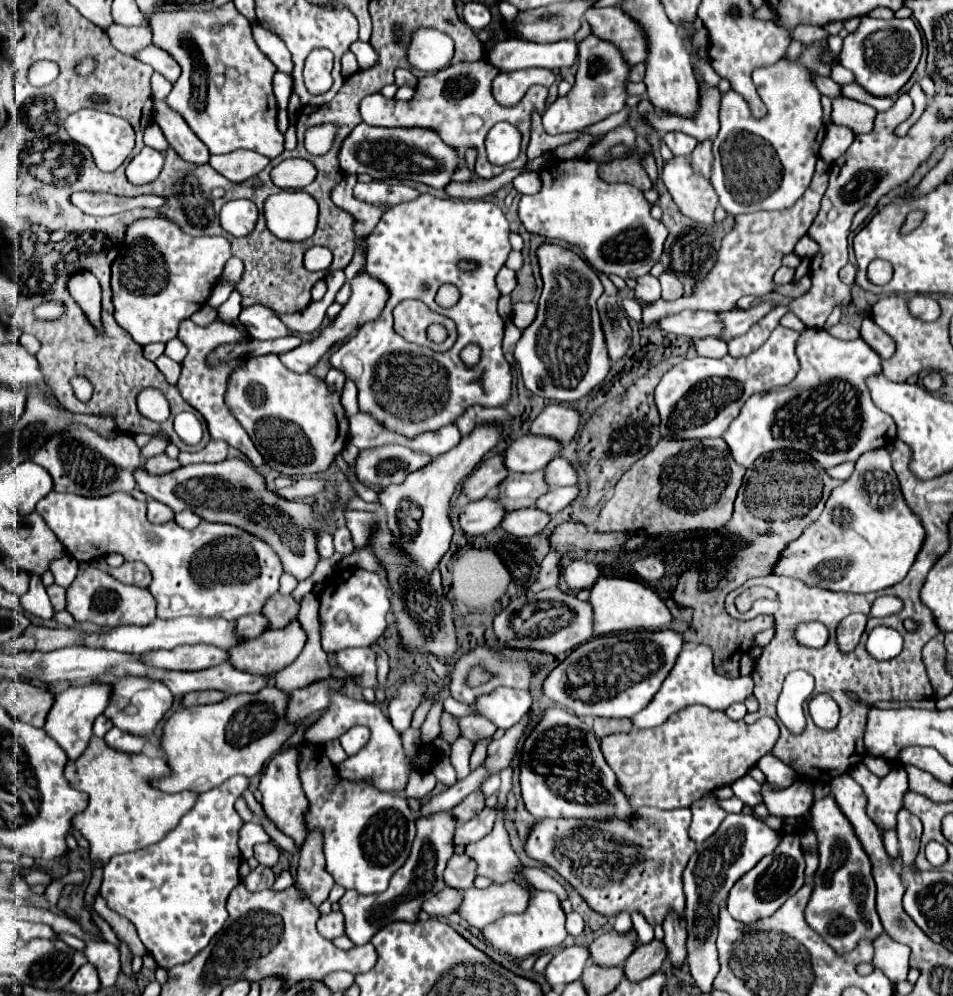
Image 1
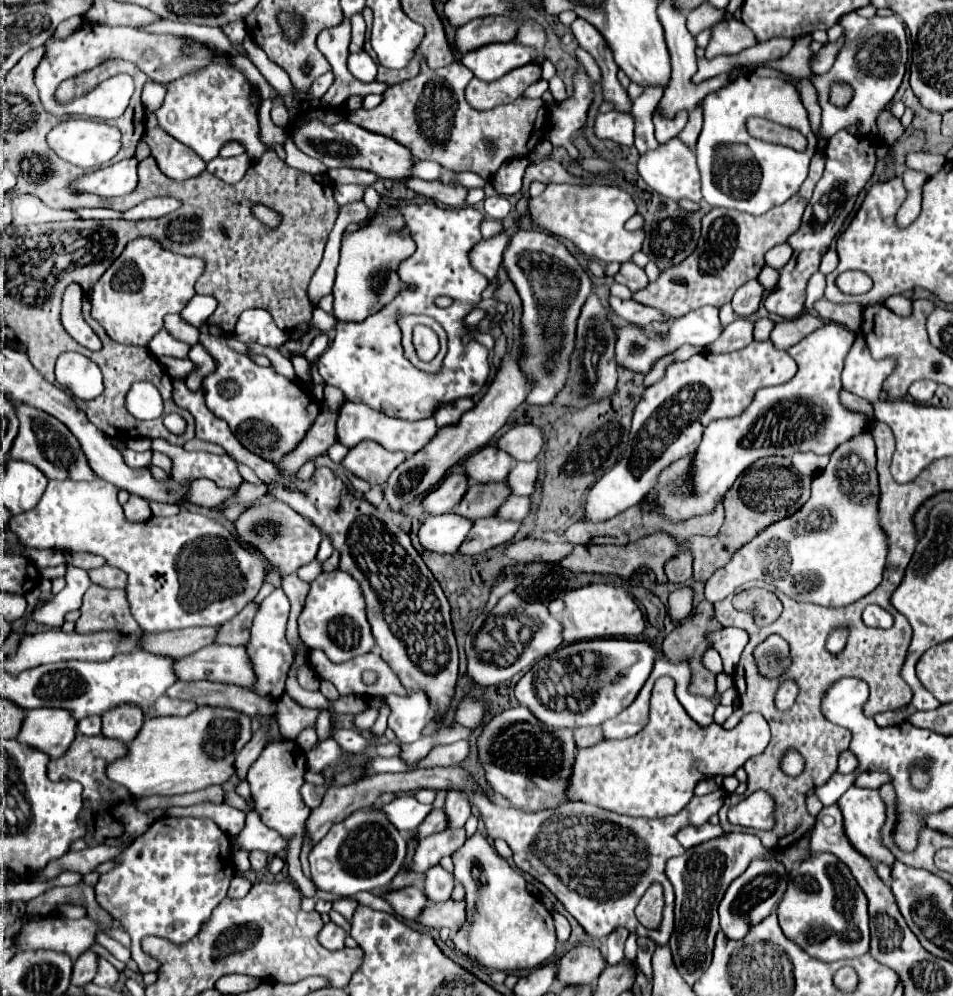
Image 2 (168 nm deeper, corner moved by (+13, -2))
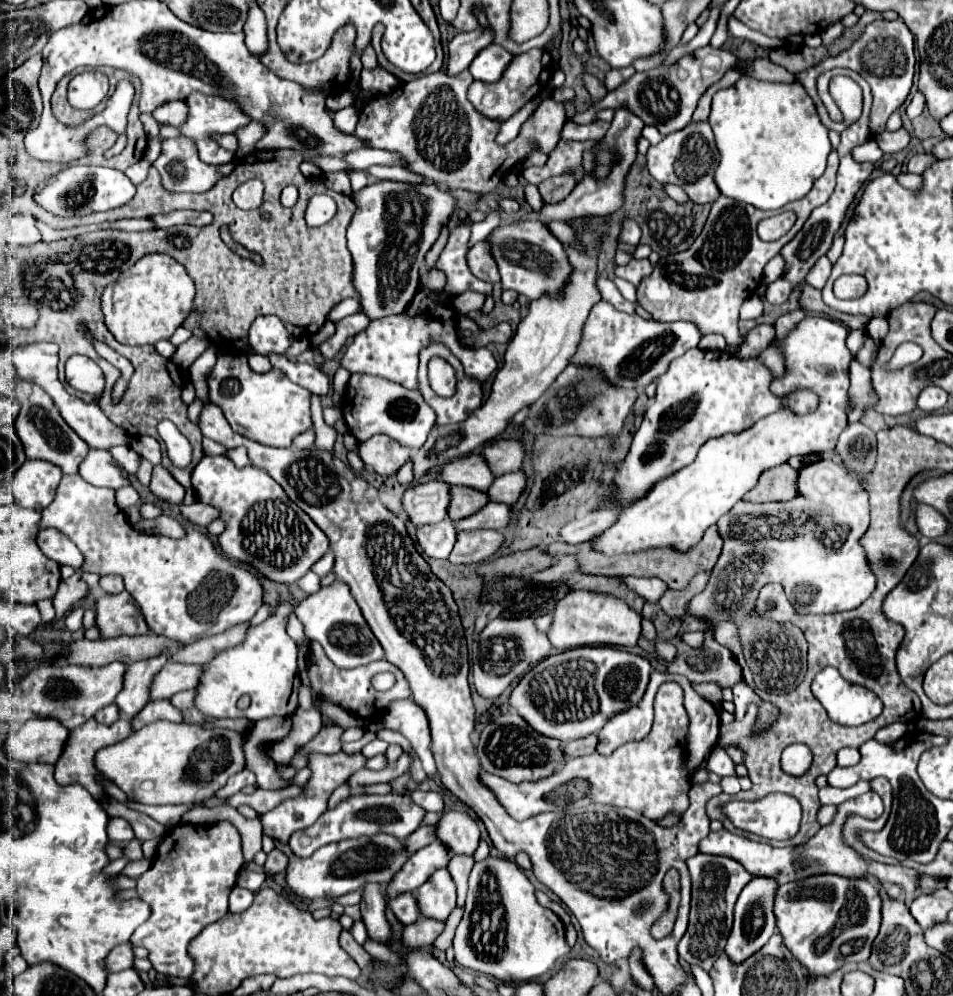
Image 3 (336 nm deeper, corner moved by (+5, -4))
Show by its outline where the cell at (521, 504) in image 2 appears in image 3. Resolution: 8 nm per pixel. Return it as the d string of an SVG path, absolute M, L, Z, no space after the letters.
M487 503L479 513L463 519L463 521L455 521L455 527L459 531L465 529L505 529L511 523L511 505L505 503Z

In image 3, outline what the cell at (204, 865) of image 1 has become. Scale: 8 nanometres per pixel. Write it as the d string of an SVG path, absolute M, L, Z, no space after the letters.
M231 823L177 825L169 829L151 869L137 879L135 887L137 897L151 907L151 915L133 933L131 943L149 951L149 961L157 973L175 977L189 977L193 973L187 947L205 925L227 915L229 891L237 883L241 865L241 837Z

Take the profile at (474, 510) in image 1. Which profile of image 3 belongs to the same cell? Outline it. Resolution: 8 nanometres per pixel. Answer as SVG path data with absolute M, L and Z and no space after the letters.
M447 517L435 525L423 525L417 529L417 541L425 555L433 559L447 559L457 541L455 523Z

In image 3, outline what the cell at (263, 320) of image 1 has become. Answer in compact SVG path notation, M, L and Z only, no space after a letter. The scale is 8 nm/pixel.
M275 315L258 316L249 329L248 339L257 353L285 353L293 343L293 337Z

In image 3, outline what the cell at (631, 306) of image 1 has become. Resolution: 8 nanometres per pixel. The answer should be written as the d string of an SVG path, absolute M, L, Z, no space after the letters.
M615 279L615 285L619 287L621 295L623 295L627 301L631 301L631 303L635 303L635 301L637 301L637 295L635 295L635 287L633 287L629 281L625 281L625 279Z

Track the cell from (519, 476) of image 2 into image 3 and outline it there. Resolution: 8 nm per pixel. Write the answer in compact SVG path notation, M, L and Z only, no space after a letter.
M515 471L515 473L505 473L501 477L497 477L491 485L491 489L487 491L491 501L497 503L507 503L513 505L519 501L519 497L523 495L527 487L527 475L523 471Z

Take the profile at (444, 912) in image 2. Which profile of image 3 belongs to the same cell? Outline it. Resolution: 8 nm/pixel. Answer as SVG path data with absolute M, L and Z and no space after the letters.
M419 917L415 923L407 925L403 931L403 945L409 949L431 947L431 943L445 931L445 921Z

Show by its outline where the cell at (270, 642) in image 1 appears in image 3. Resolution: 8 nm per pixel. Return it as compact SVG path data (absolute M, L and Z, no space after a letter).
M169 659L151 685L151 699L169 699L179 691L197 689L201 683L201 675L203 665L177 663Z

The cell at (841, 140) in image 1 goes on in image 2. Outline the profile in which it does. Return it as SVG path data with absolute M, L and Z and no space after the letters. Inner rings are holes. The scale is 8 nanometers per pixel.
M847 13L839 21L845 29L845 45L837 55L835 65L825 75L811 75L809 81L817 89L817 99L823 109L821 135L831 139L839 129L847 129L851 125L859 127L861 137L877 137L877 115L887 107L887 103L897 93L901 79L905 75L907 65L907 35L903 29L903 21L897 15L889 17L859 17L857 13ZM831 81L845 81L855 89L853 101L849 107L839 109L829 103L829 85Z

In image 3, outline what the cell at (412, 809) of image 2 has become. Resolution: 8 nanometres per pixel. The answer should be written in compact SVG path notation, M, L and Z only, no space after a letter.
M367 793L351 795L351 797L343 799L335 809L325 811L313 827L295 833L289 839L289 847L291 847L295 857L305 859L305 857L313 855L313 851L317 851L319 847L323 847L327 843L349 839L349 837L371 835L377 831L391 833L393 837L399 837L401 841L405 841L415 829L419 829L425 813L427 811L423 807L415 805L411 801L411 797L407 797L407 795L395 795L395 793L389 793L389 795L367 795Z

